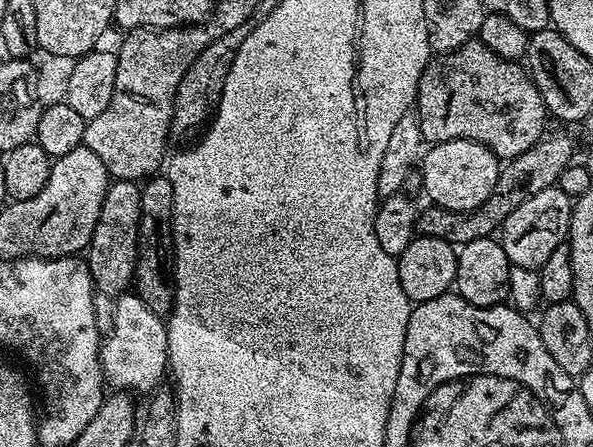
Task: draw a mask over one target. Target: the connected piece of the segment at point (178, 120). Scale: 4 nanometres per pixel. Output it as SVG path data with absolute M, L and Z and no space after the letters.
M254 21L237 24L237 28L232 28L231 31L217 36L217 40L213 40L213 44L209 44L209 48L205 48L205 52L201 52L201 56L197 56L193 64L189 64L185 76L181 76L181 84L177 84L177 96L171 118L172 139L191 137L194 139L208 125L213 114L213 92L223 89L223 81L233 64L233 56L237 56L237 48L245 44L249 32L253 32L254 27Z

